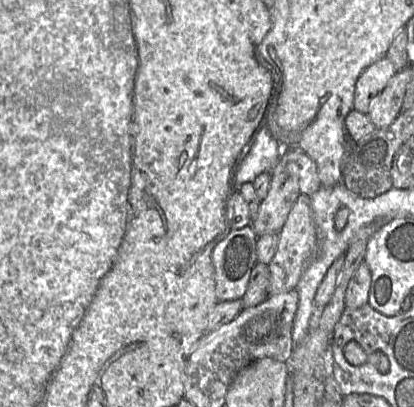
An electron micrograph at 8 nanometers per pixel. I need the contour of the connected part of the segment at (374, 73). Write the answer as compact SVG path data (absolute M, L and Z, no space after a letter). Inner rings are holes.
M386 56L368 66L356 81L353 108L367 114L371 100L381 94L396 72Z

